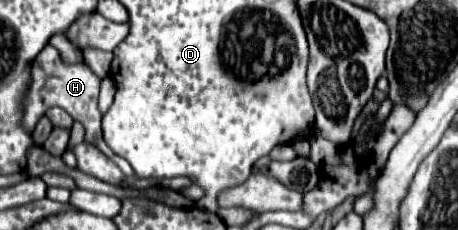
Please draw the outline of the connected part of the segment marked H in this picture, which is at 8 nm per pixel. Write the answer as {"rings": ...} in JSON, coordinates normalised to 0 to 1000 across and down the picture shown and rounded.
{"rings":[[[103,196],[76,248],[72,291],[68,291],[68,361],[63,361],[63,387],[59,387],[55,430],[50,430],[46,552],[68,587],[76,570],[76,543],[85,535],[85,517],[98,500],[98,483],[107,465],[124,457],[124,465],[142,474],[159,517],[168,517],[168,526],[177,526],[186,543],[186,604],[194,622],[212,630],[238,691],[247,691],[273,761],[290,761],[286,717],[269,683],[251,674],[225,604],[221,557],[223,496],[216,483],[216,457],[212,457],[212,430],[216,430],[216,352],[221,343],[207,335],[203,309],[186,274],[177,274],[177,283],[142,283],[129,257],[129,222],[116,196]]]}

